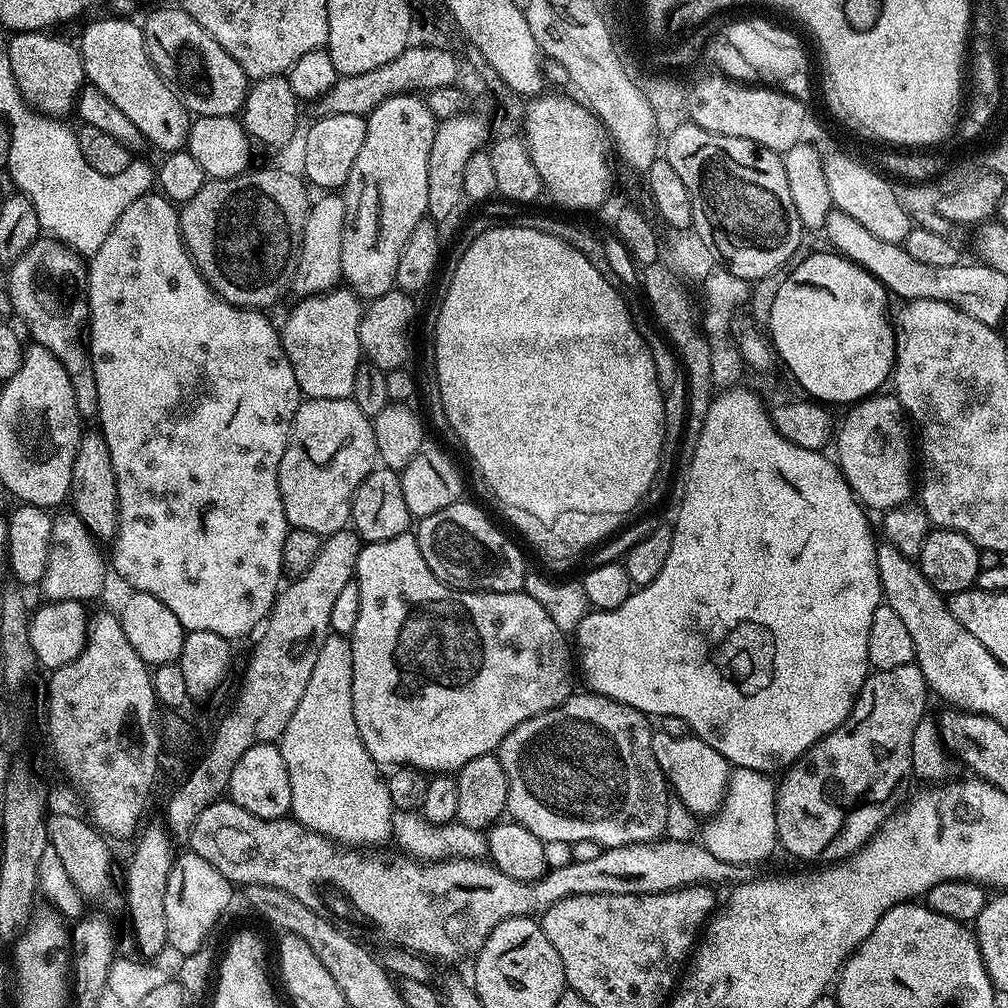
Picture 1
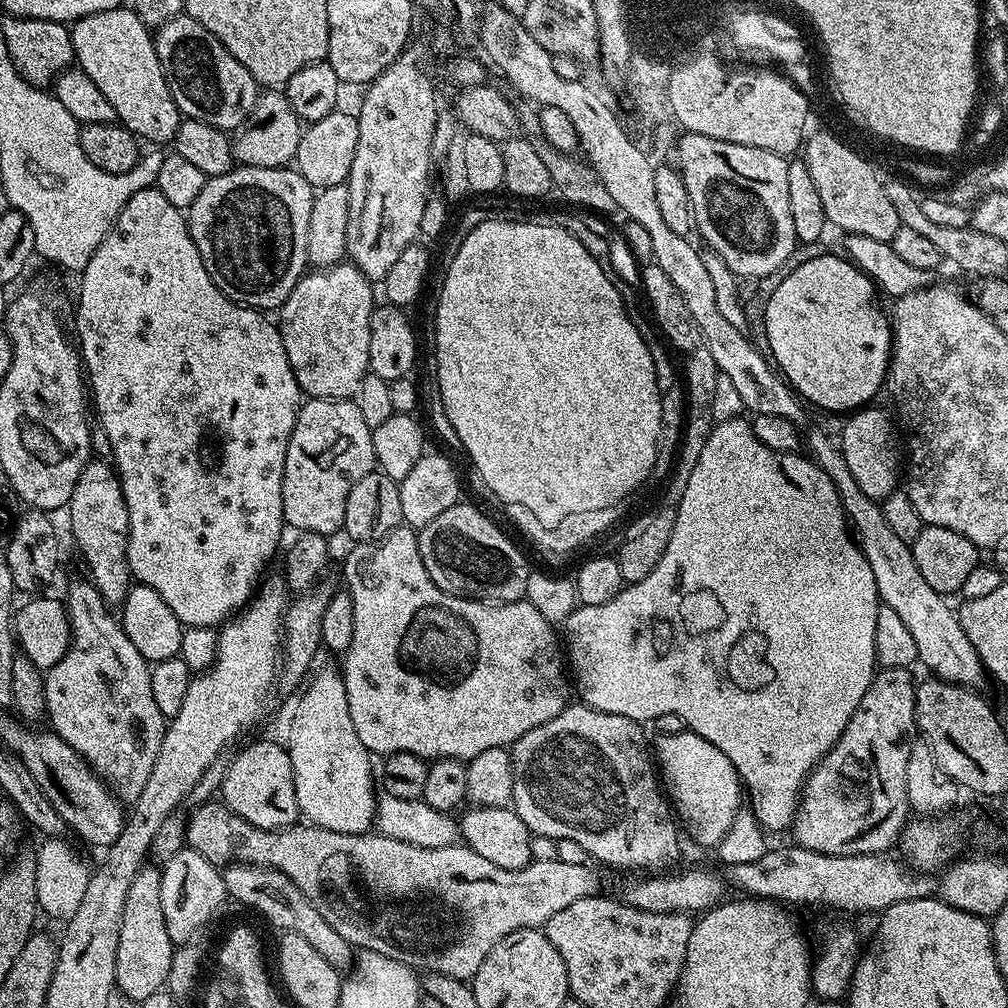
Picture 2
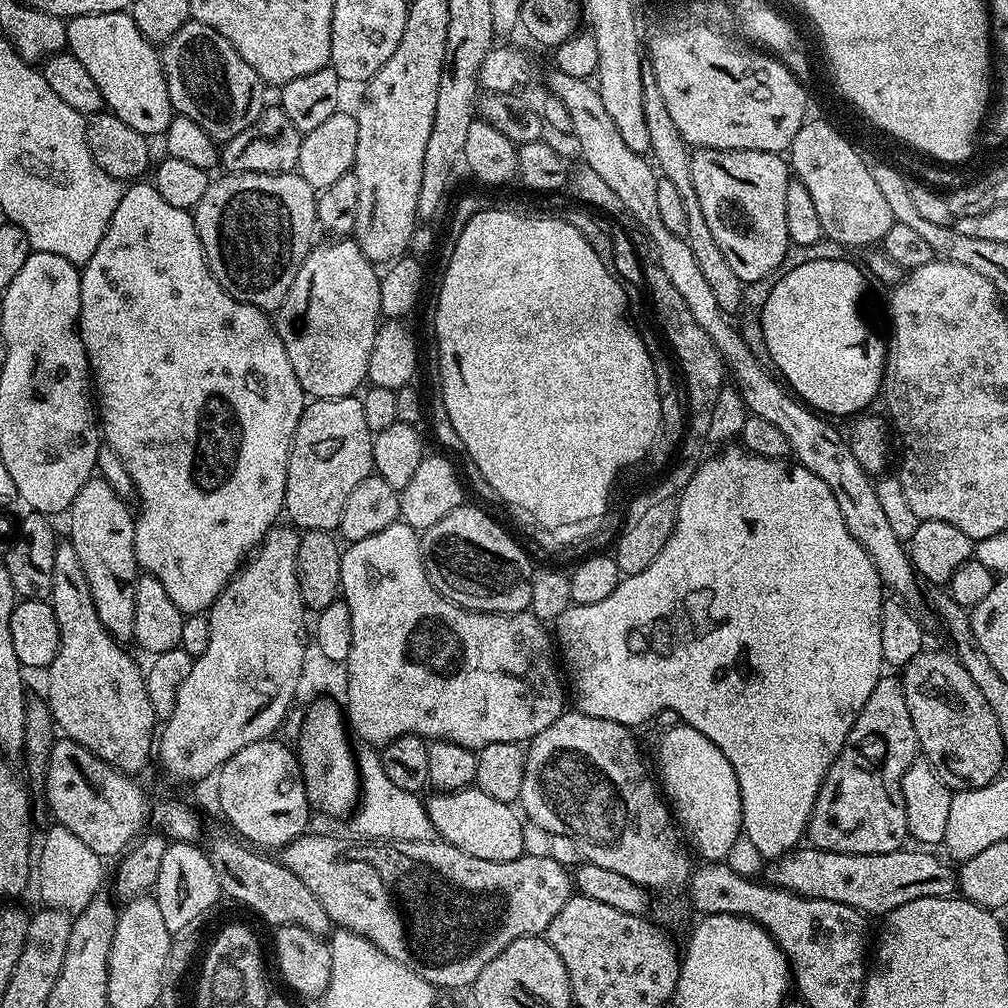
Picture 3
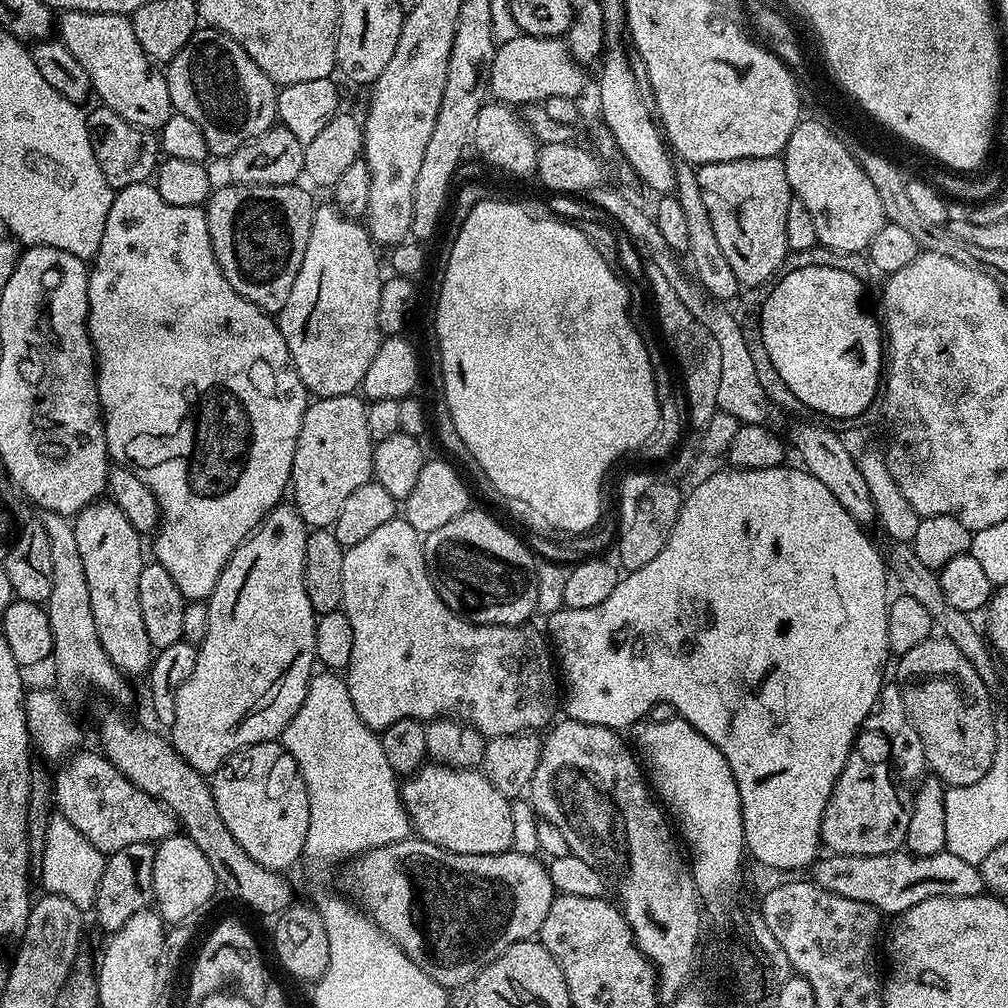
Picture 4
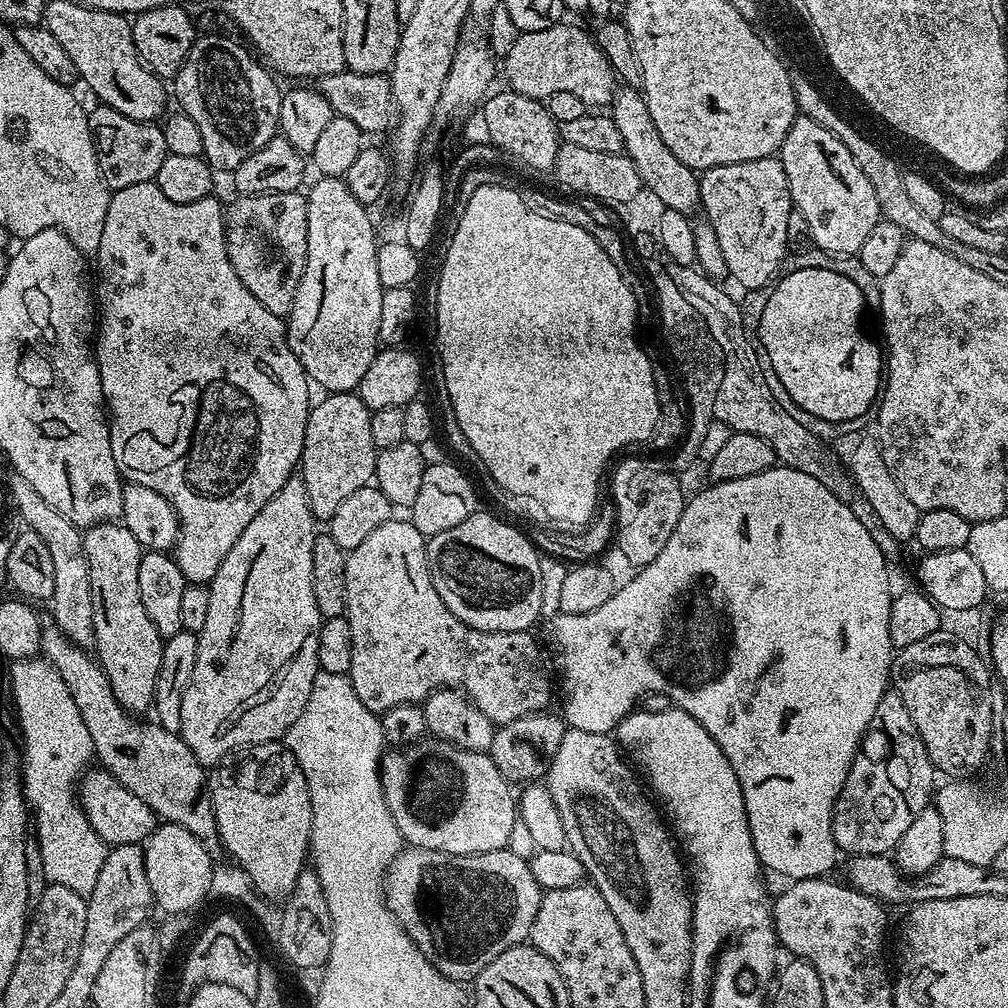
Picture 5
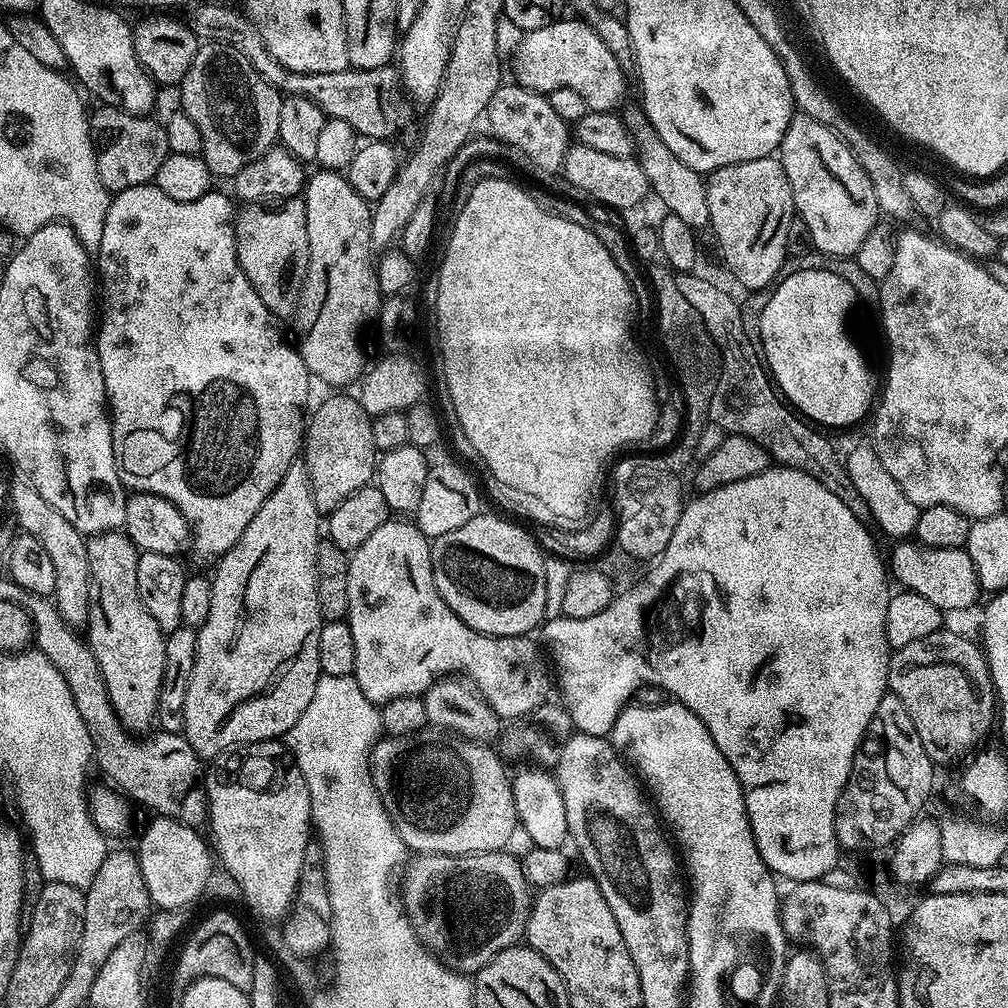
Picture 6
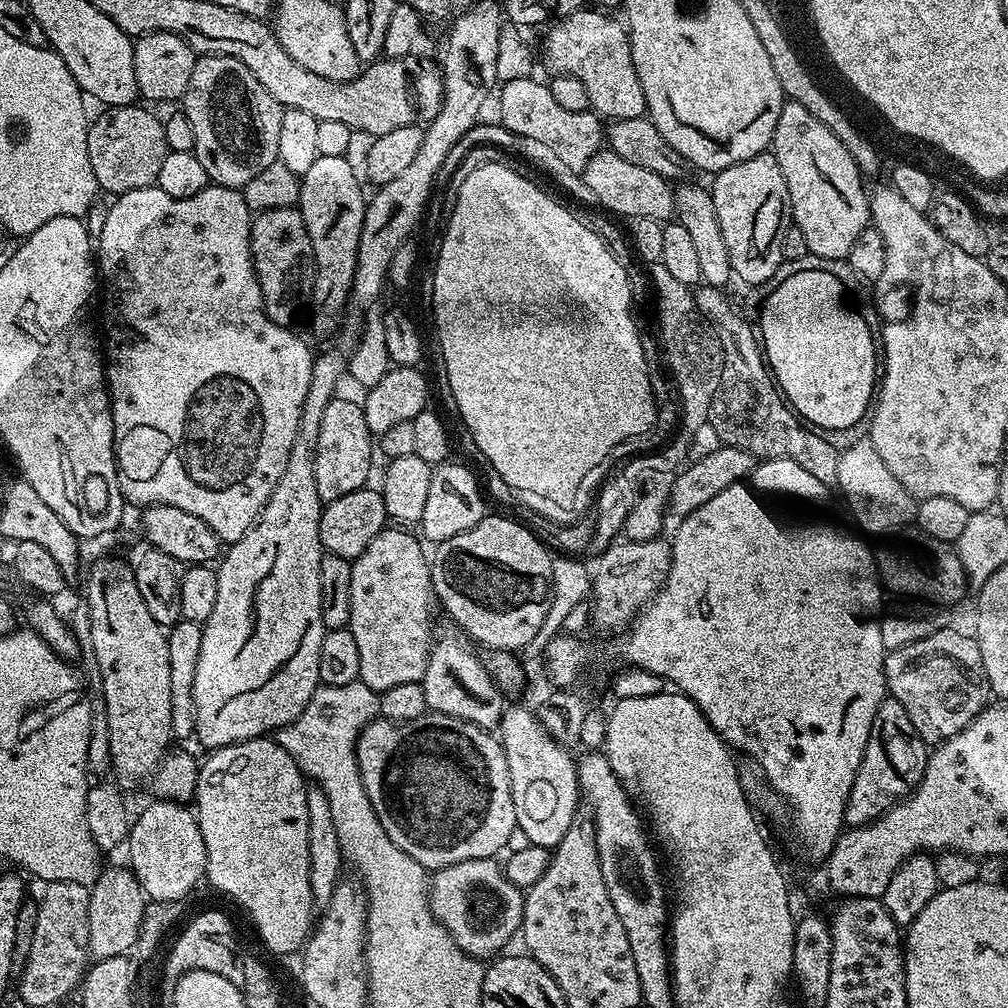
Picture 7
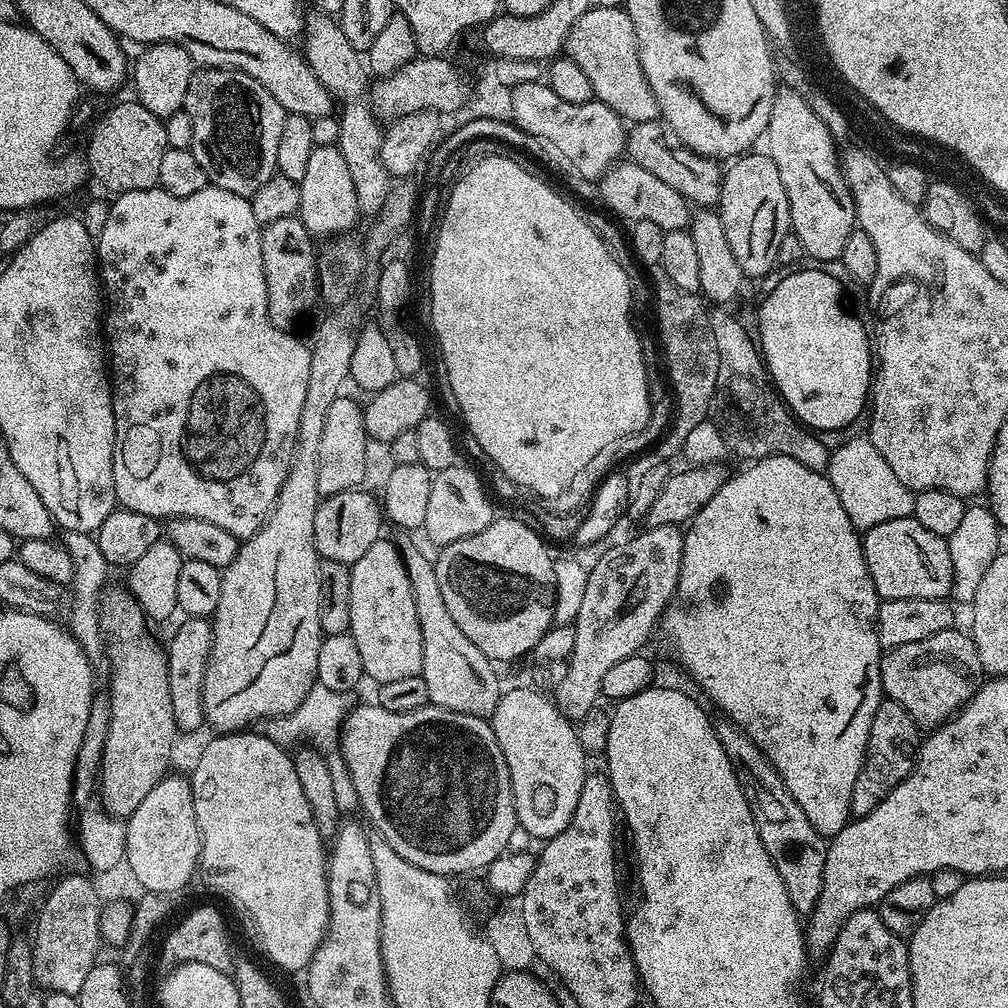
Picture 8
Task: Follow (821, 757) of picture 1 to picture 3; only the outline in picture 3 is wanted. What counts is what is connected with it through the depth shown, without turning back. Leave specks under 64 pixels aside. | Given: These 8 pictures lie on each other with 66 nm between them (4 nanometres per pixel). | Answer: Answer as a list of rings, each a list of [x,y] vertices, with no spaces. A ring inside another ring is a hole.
[[[885,675],[874,686],[874,691],[867,699],[866,705],[859,712],[858,718],[851,728],[848,744],[831,764],[827,776],[822,782],[818,798],[814,802],[812,817],[808,819],[807,839],[811,847],[821,848],[827,852],[845,852],[846,854],[886,854],[899,852],[905,847],[904,840],[908,836],[908,823],[898,810],[895,824],[883,823],[876,814],[868,812],[864,806],[866,794],[862,786],[866,782],[862,774],[862,748],[860,743],[870,736],[878,736],[885,746],[884,758],[880,764],[882,770],[902,777],[905,770],[917,759],[917,734],[910,720],[909,708],[906,706],[903,681]]]

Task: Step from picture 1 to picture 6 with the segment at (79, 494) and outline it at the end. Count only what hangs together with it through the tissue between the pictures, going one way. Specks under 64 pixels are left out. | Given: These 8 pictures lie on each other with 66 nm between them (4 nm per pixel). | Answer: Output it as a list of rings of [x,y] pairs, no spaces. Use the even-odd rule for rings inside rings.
[[[120,530],[115,532],[99,532],[99,534],[88,540],[88,557],[90,558],[90,578],[92,581],[90,582],[90,610],[88,611],[88,623],[86,625],[86,639],[90,650],[94,654],[94,658],[98,658],[98,666],[108,691],[108,697],[112,703],[112,709],[115,710],[116,716],[120,720],[121,727],[132,734],[144,732],[151,724],[155,725],[158,720],[162,676],[166,670],[166,633],[158,626],[158,622],[154,622],[154,617],[151,616],[150,610],[146,610],[146,606],[138,594],[138,558],[140,557],[140,552],[135,544],[133,544],[131,538]]]

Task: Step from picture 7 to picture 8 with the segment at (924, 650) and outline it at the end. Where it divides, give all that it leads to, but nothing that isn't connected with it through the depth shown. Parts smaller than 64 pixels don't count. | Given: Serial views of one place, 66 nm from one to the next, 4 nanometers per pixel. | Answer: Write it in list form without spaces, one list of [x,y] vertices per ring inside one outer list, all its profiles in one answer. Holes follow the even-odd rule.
[[[953,626],[938,634],[930,634],[930,638],[922,638],[922,642],[906,642],[906,646],[889,648],[883,653],[880,662],[880,681],[884,687],[884,696],[898,702],[910,714],[910,718],[924,730],[939,728],[941,724],[952,719],[963,709],[974,693],[980,689],[986,673],[978,658],[976,644],[967,631],[959,632]]]

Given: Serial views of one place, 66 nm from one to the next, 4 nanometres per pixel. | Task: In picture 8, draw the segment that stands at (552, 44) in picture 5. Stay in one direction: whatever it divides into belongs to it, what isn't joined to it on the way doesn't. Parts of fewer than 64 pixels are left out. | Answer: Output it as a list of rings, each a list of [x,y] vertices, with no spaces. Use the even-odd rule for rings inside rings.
[[[594,6],[589,12],[582,14],[582,18],[578,18],[578,22],[570,30],[566,54],[574,62],[578,62],[586,78],[590,78],[593,97],[623,116],[629,125],[657,119],[656,99],[642,70],[634,22],[630,22],[623,7]]]

